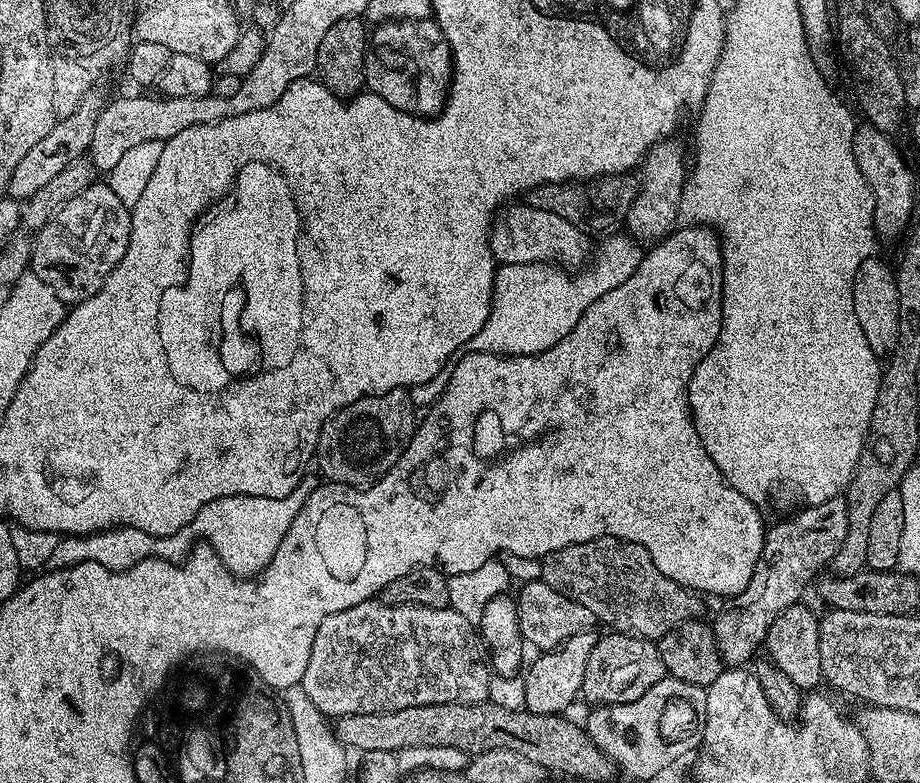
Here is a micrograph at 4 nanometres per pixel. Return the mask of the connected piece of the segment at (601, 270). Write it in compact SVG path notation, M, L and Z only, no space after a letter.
M605 239L602 246L604 252L596 252L591 263L577 271L573 280L567 276L569 273L563 267L553 266L551 263L499 265L494 278L492 305L486 318L486 327L468 347L488 348L490 354L545 352L550 346L554 346L554 342L566 338L566 334L574 330L580 315L586 311L584 304L590 307L588 300L595 302L596 292L606 294L621 280L630 278L640 265L641 253L636 253L637 245L631 239Z

